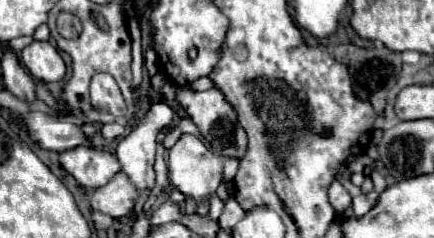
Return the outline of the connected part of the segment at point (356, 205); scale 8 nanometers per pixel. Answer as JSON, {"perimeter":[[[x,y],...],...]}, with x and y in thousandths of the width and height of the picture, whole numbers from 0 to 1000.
{"perimeter":[[[855,803],[855,811],[846,811],[846,819],[818,828],[818,836],[813,836],[813,887],[818,887],[818,903],[823,903],[823,912],[836,912],[836,903],[869,853],[869,836],[873,836],[873,811],[864,811],[864,803]]]}

